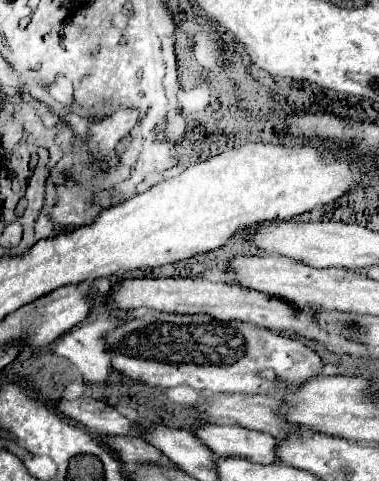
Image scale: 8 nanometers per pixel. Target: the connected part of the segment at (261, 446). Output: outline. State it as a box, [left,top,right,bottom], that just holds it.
[194,424,276,464]

